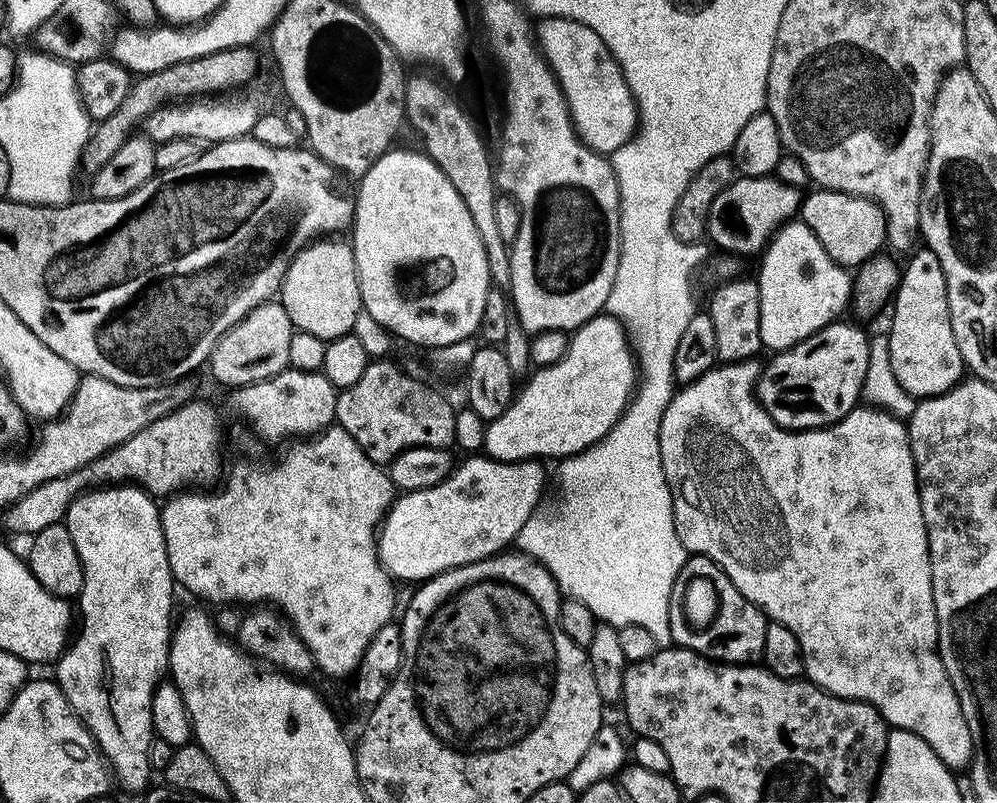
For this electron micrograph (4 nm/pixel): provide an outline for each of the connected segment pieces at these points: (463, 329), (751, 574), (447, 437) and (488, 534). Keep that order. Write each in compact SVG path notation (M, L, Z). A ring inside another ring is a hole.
M398 148L389 150L377 158L367 174L359 177L360 189L354 192L354 219L350 225L350 233L352 232L350 243L360 283L360 303L363 311L368 312L370 318L374 318L374 322L387 328L393 337L400 339L401 336L402 339L409 340L412 344L421 344L426 350L433 350L462 342L477 335L482 320L482 310L486 306L486 298L490 291L486 250L483 249L482 239L475 228L470 210L459 196L458 190L451 185L450 178L423 151L407 152L404 148Z
M756 358L717 363L716 367L709 369L694 382L683 385L673 395L662 414L660 423L662 470L672 491L674 526L685 553L695 554L700 558L709 556L720 567L717 569L732 579L736 589L750 602L754 602L754 606L763 610L769 621L786 626L786 630L790 630L790 634L798 638L798 646L802 650L804 659L804 676L812 683L835 696L847 700L861 700L874 705L893 729L913 732L918 734L918 738L925 740L930 750L934 750L934 754L942 758L947 768L967 769L972 759L970 726L966 726L958 694L946 674L936 643L940 627L934 610L928 531L926 522L922 518L920 479L916 476L907 423L882 408L857 406L836 424L829 424L826 428L811 428L808 432L789 432L788 429L772 421L770 414L764 411L764 407L756 398L756 381L760 379L761 371L761 361ZM688 416L716 416L712 420L712 440L704 440L701 444L688 444Z
M376 358L368 363L366 370L362 370L362 378L354 382L354 386L339 389L336 397L335 423L362 446L366 458L381 466L402 454L410 447L436 447L445 448L455 445L454 418L457 409L440 392L435 392L428 384L407 376L396 364L391 364L391 359Z
M472 454L461 464L459 461L437 485L397 495L378 529L378 559L385 572L397 581L423 582L448 568L478 562L505 551L537 511L536 503L544 490L542 465L540 460L494 460L484 454Z

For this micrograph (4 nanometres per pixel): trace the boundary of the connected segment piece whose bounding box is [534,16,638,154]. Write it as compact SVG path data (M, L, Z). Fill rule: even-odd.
M549 16L539 21L534 36L544 61L558 78L568 103L568 112L572 115L572 124L587 148L601 154L611 154L637 135L636 99L632 97L614 54L610 54L606 42L602 42L590 26L582 26L582 22L561 16Z

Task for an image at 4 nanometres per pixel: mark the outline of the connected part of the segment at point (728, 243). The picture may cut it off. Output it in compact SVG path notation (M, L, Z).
M741 175L733 179L732 183L725 186L714 198L706 221L707 239L712 239L724 254L740 257L748 256L751 252L759 253L772 239L772 233L801 211L801 201L801 189L787 185L775 175Z

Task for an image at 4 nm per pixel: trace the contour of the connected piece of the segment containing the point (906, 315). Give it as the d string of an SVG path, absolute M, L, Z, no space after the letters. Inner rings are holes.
M923 246L917 247L907 260L908 265L903 265L900 285L896 288L891 305L892 329L886 332L890 366L894 370L894 378L902 382L902 390L917 398L927 398L949 392L960 383L966 365L950 326L950 306L946 298L942 262L938 262L936 255Z

